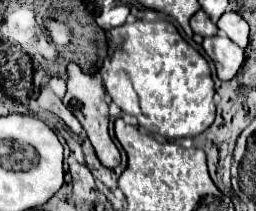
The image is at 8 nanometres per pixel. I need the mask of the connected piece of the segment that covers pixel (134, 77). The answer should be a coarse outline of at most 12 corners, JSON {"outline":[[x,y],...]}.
{"outline":[[166,19],[108,31],[100,75],[166,139],[214,121],[210,65]]}

